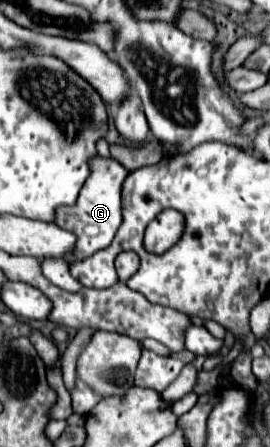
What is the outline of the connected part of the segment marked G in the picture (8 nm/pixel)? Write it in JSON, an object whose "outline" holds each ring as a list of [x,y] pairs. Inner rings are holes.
{"outline":[[[95,155],[89,161],[89,171],[91,171],[89,179],[85,181],[85,187],[81,189],[77,203],[73,203],[69,207],[57,207],[57,215],[55,215],[55,223],[61,229],[73,231],[73,235],[77,235],[77,255],[73,255],[73,259],[67,259],[69,265],[109,247],[109,243],[113,241],[113,237],[123,221],[123,217],[121,217],[121,185],[129,171],[115,159],[101,157],[101,155]]]}

